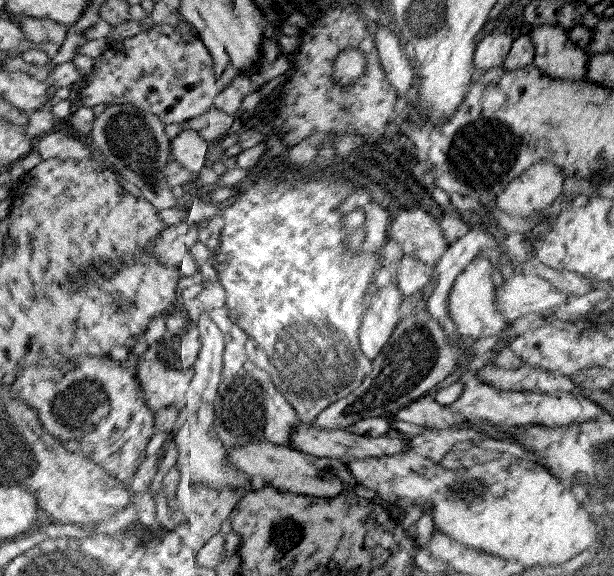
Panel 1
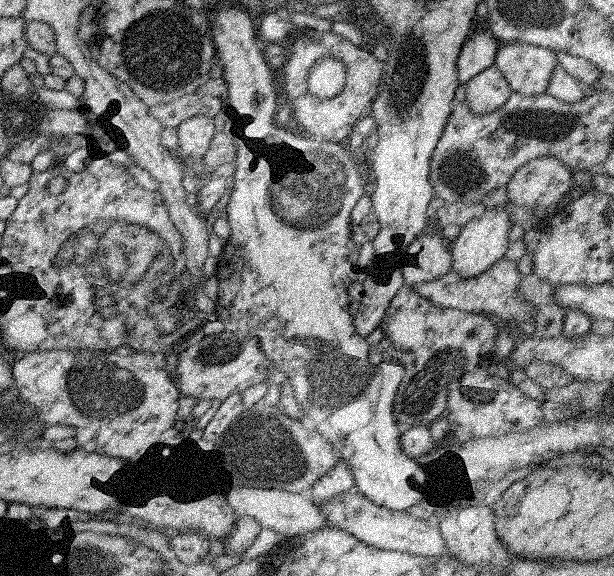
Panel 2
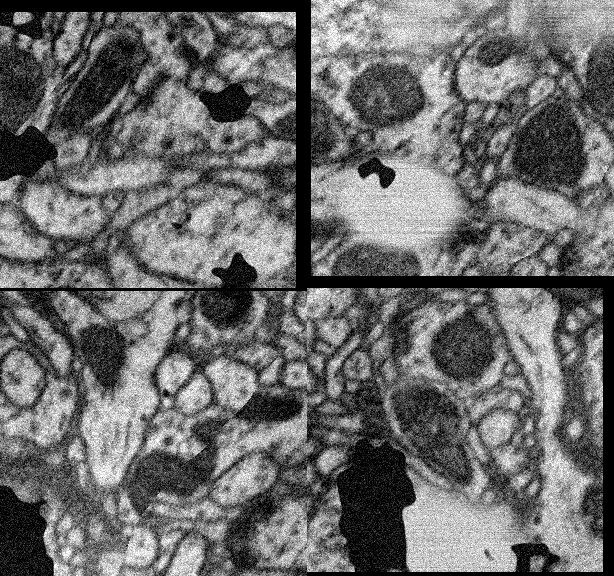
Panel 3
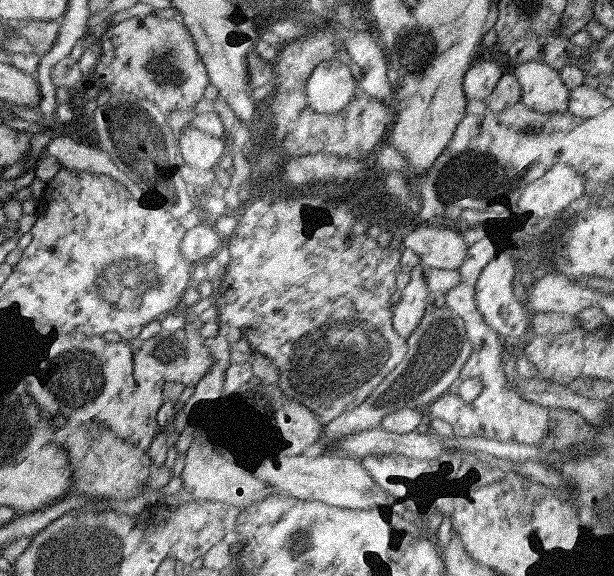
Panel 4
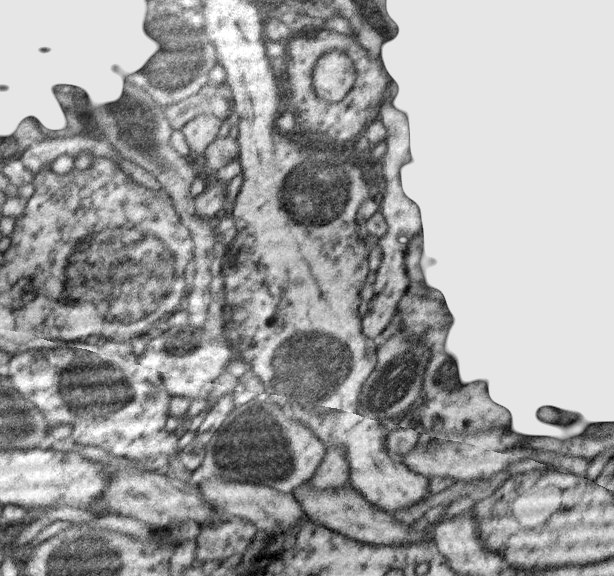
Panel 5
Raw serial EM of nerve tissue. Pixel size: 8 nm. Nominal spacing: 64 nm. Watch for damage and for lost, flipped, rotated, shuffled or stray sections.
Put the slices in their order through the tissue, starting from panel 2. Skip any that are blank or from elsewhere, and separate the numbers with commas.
2, 5, 3, 4, 1

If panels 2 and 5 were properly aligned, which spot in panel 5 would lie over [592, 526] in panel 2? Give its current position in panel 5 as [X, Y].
[585, 524]

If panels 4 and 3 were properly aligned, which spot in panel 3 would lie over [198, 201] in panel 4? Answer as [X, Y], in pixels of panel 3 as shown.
[495, 477]

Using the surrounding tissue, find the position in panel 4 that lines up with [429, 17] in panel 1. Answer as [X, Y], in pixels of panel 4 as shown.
[416, 44]

